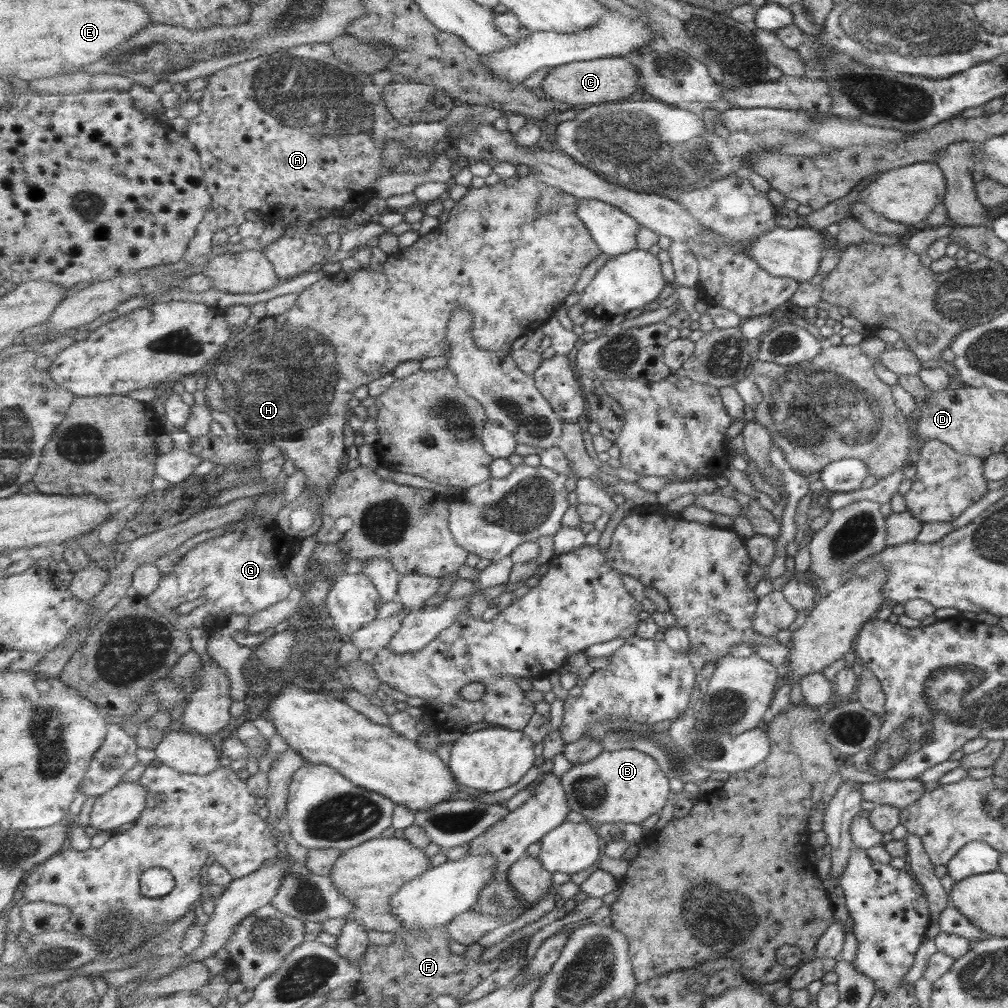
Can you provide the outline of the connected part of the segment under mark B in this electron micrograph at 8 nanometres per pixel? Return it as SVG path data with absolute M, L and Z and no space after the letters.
M631 748L604 751L584 764L571 767L562 778L571 811L599 824L619 825L622 822L640 825L649 816L660 814L673 794L669 778L657 760Z

